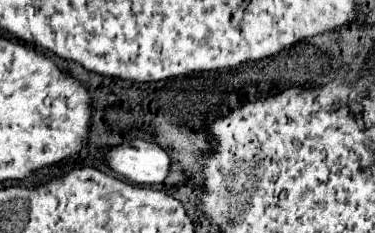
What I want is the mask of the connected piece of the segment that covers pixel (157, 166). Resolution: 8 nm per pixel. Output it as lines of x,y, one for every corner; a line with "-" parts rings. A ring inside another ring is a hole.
142,139
124,141
122,145
108,149
104,159
112,171
138,185
162,183
170,169
170,157
166,151
156,143

